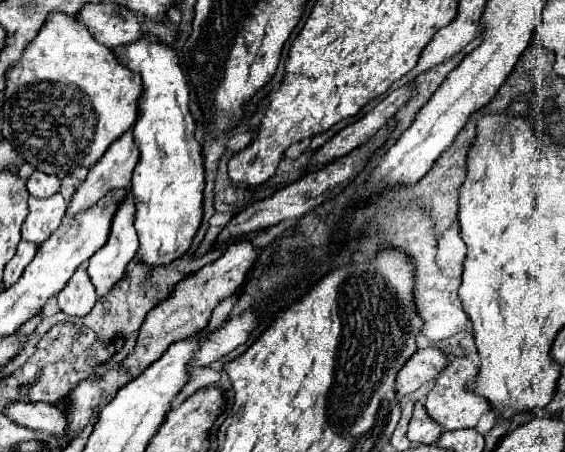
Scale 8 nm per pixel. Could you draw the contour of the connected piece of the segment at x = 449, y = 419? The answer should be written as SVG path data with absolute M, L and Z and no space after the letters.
M456 356L452 358L446 368L438 374L436 378L436 386L428 392L426 396L426 412L428 416L438 422L444 430L456 430L456 428L474 428L478 424L478 420L490 412L490 404L484 398L478 398L478 394L466 392L464 386L474 380L474 374L478 366L474 364L472 358L464 358L464 356Z

